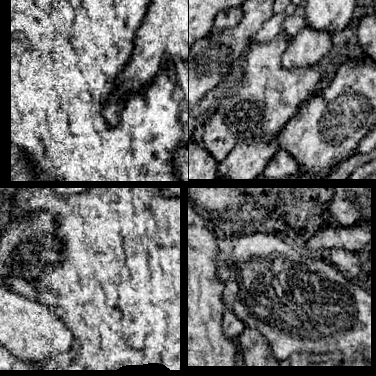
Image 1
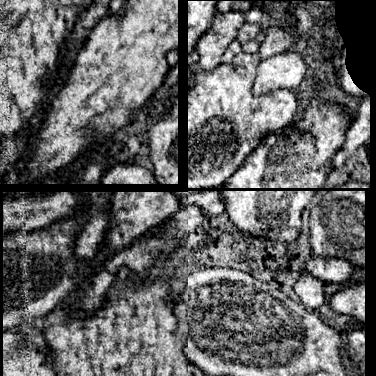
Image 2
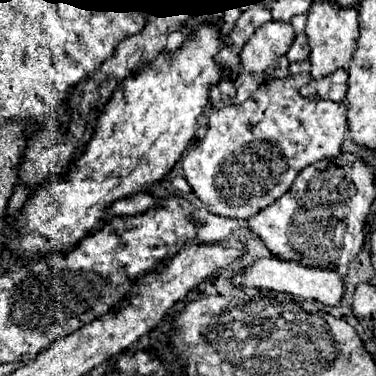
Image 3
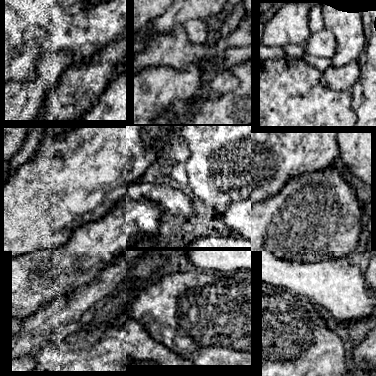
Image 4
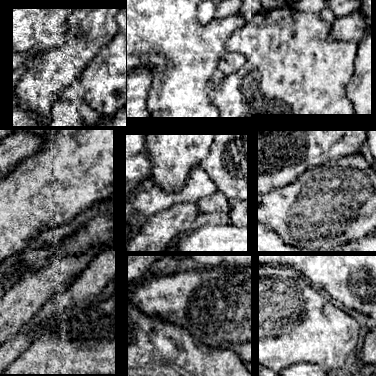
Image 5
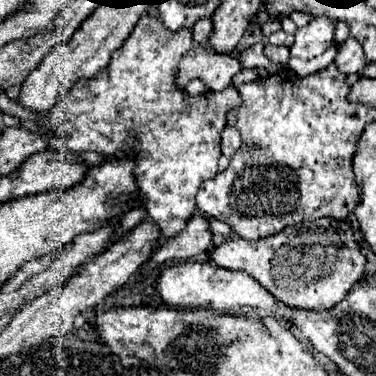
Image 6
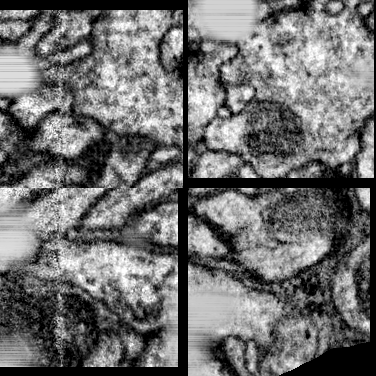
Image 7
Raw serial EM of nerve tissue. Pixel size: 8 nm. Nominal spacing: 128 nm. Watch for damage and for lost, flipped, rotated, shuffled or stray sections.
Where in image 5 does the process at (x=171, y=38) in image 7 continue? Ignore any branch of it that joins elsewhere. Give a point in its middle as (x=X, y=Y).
(x=229, y=7)

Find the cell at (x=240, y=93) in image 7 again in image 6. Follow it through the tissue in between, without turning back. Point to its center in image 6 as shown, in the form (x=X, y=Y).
(x=231, y=141)

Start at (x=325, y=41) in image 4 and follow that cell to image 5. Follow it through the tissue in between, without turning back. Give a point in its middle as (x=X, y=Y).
(x=342, y=3)

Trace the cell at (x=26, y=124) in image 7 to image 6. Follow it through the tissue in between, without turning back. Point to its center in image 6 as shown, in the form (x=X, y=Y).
(x=15, y=145)

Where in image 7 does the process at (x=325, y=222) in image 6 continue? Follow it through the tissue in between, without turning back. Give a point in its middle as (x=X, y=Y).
(x=274, y=236)

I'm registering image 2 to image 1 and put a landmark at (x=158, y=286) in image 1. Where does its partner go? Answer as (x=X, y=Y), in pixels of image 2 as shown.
(x=135, y=315)

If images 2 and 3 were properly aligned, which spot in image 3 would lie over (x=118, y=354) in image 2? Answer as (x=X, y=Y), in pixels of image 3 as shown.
(x=151, y=373)

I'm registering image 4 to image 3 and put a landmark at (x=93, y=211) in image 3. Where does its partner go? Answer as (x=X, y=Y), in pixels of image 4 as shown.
(x=88, y=193)

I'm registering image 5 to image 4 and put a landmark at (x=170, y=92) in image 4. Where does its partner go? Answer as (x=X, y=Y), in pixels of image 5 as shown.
(x=177, y=64)

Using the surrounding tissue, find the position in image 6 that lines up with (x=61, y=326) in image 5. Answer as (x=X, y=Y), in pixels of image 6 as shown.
(x=56, y=365)

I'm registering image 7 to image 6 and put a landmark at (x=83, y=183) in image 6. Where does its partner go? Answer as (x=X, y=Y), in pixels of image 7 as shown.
(x=83, y=146)

